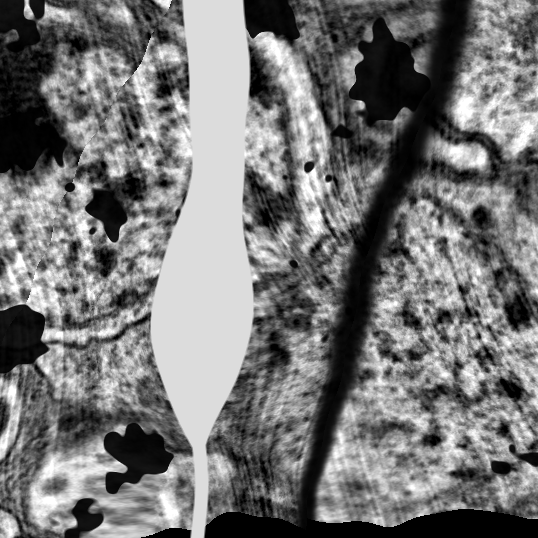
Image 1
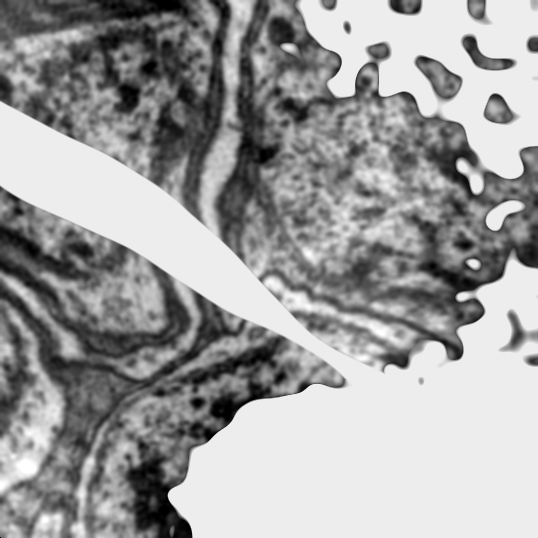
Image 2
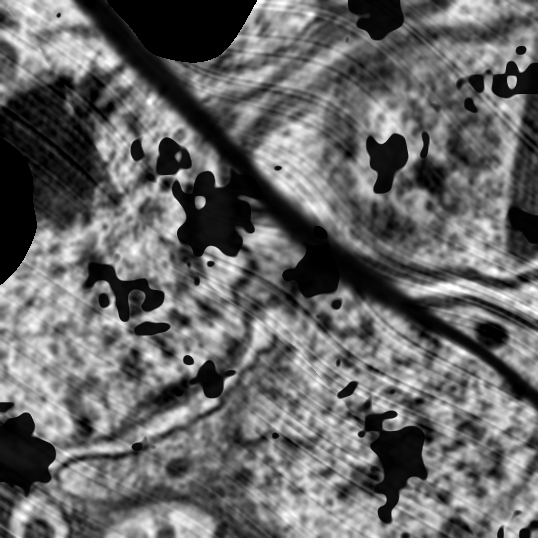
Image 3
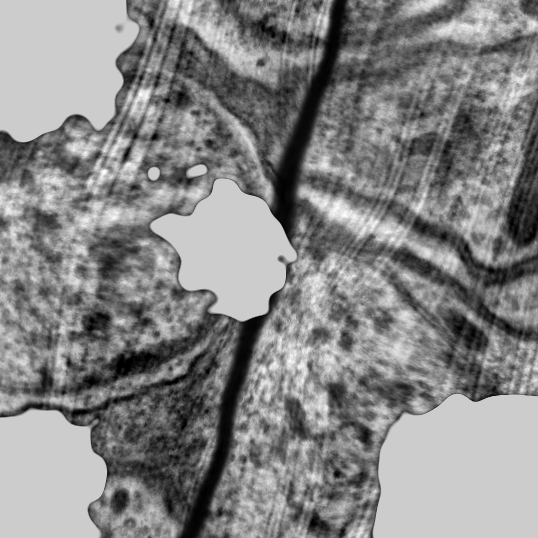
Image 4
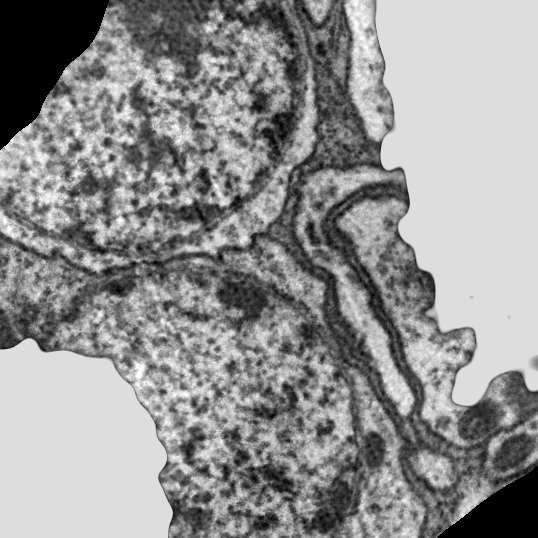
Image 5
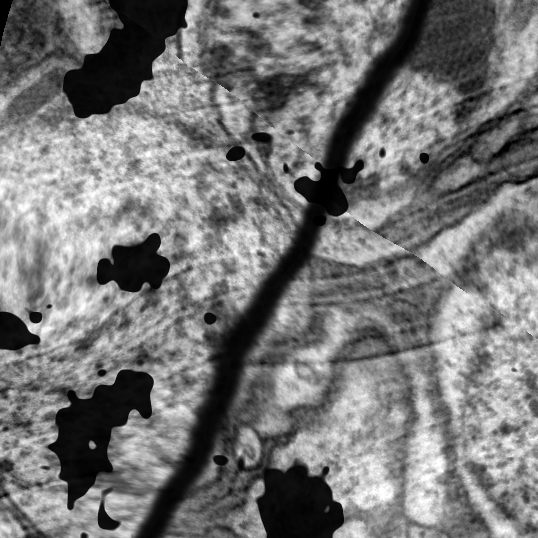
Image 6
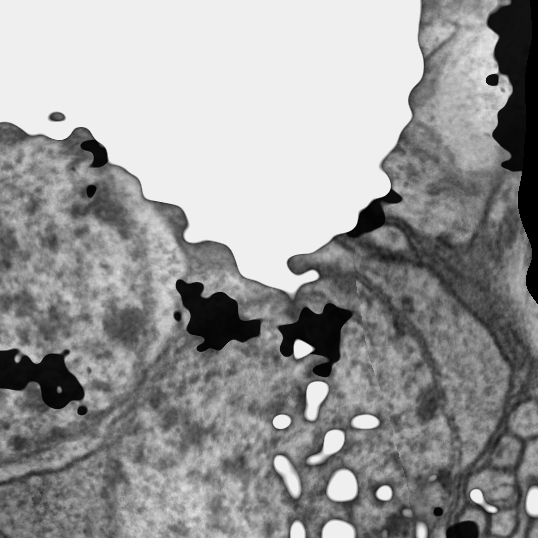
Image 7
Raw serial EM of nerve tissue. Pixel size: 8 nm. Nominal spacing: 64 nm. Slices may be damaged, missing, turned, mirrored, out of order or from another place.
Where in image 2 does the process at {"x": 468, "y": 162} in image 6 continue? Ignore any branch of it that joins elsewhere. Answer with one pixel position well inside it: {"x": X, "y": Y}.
{"x": 46, "y": 535}

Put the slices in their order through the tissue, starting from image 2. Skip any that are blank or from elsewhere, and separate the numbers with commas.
2, 3, 4, 5, 1, 7, 6

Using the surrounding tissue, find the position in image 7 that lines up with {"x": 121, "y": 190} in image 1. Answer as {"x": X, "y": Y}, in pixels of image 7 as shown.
{"x": 48, "y": 325}

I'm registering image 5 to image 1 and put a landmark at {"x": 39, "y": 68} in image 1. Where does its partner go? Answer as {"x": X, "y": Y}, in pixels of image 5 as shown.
{"x": 220, "y": 0}

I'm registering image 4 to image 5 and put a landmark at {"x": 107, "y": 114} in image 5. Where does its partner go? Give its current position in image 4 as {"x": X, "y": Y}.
{"x": 38, "y": 248}

